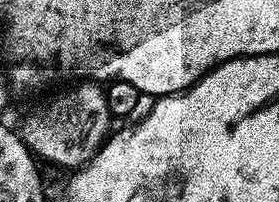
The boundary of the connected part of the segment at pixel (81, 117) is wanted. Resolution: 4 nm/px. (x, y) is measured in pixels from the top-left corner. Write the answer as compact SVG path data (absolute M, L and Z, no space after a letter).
M80 80L64 89L67 89L64 93L57 94L40 109L33 110L24 119L23 126L18 126L17 132L40 162L48 161L66 171L74 171L93 160L96 151L112 132L113 118L107 102L107 91L102 84Z

